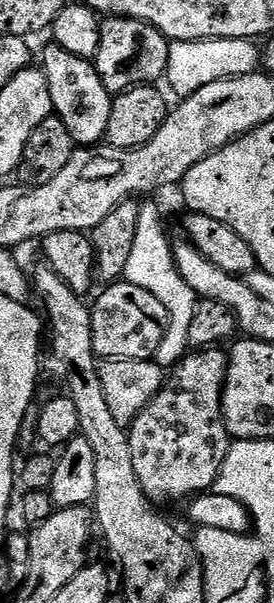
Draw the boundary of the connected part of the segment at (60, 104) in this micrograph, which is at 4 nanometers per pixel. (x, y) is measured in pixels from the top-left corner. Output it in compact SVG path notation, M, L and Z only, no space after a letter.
M48 43L43 49L41 68L49 87L54 116L65 123L76 146L94 147L100 144L107 135L113 94L107 90L105 83L101 83L101 75L97 75L94 64L88 58L69 55L65 47Z

